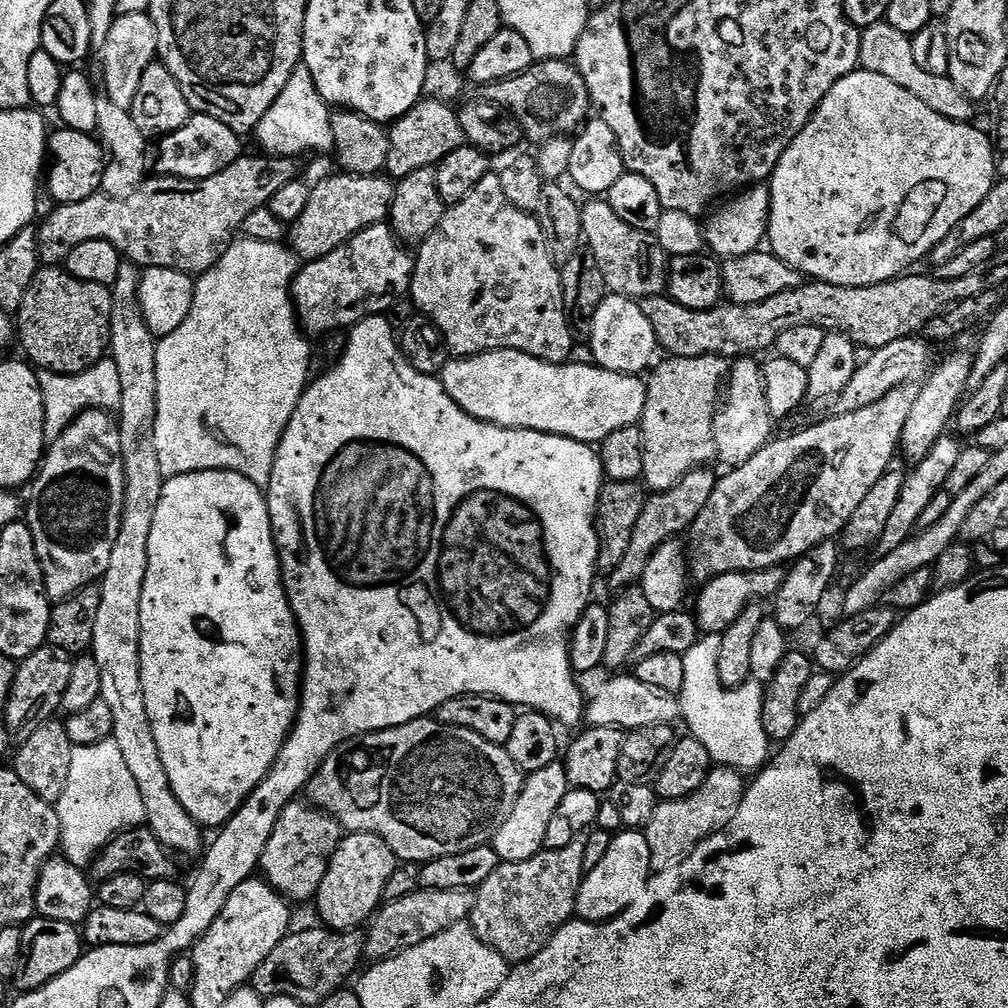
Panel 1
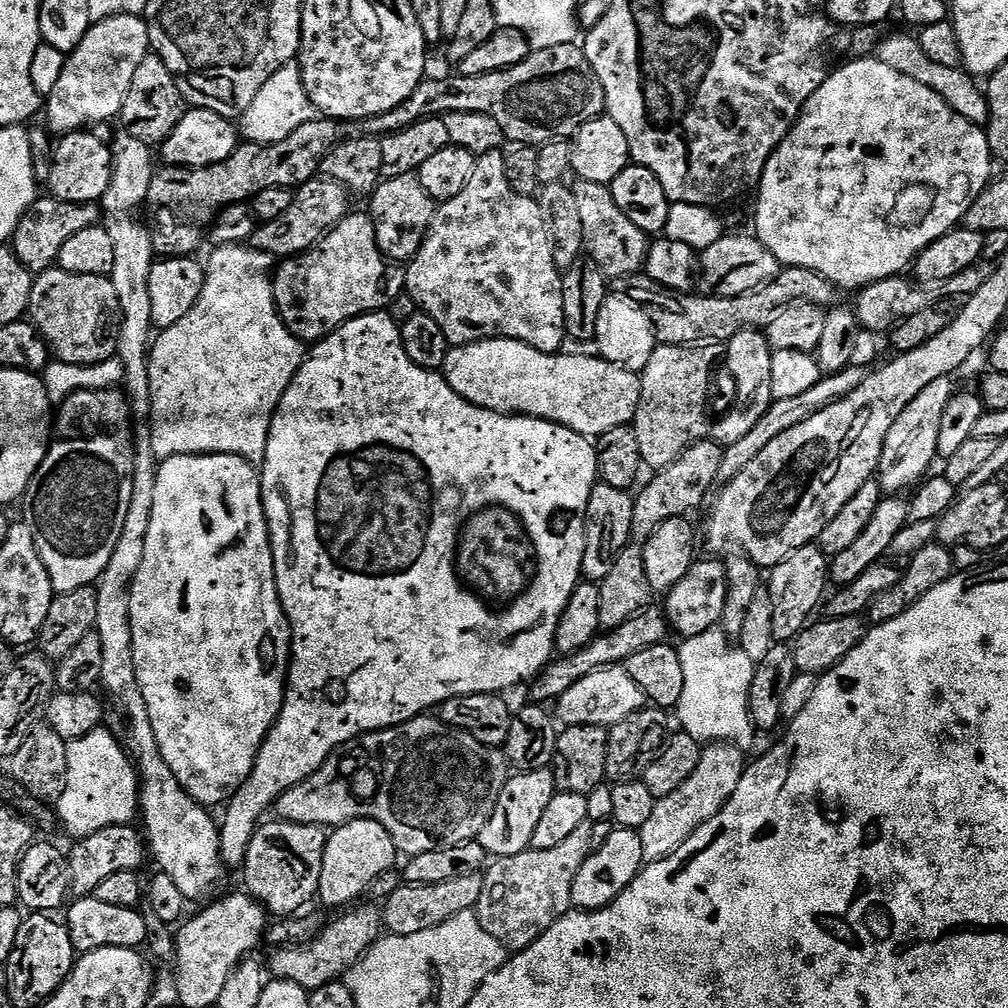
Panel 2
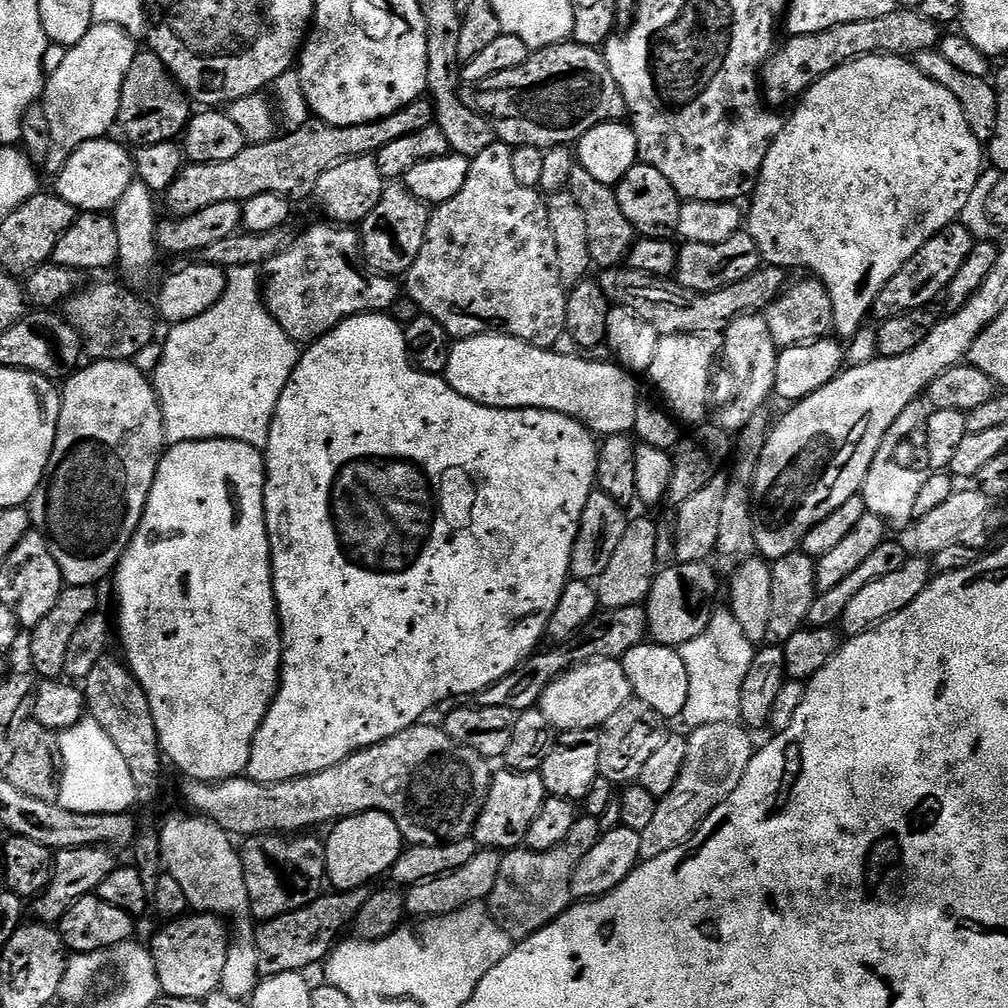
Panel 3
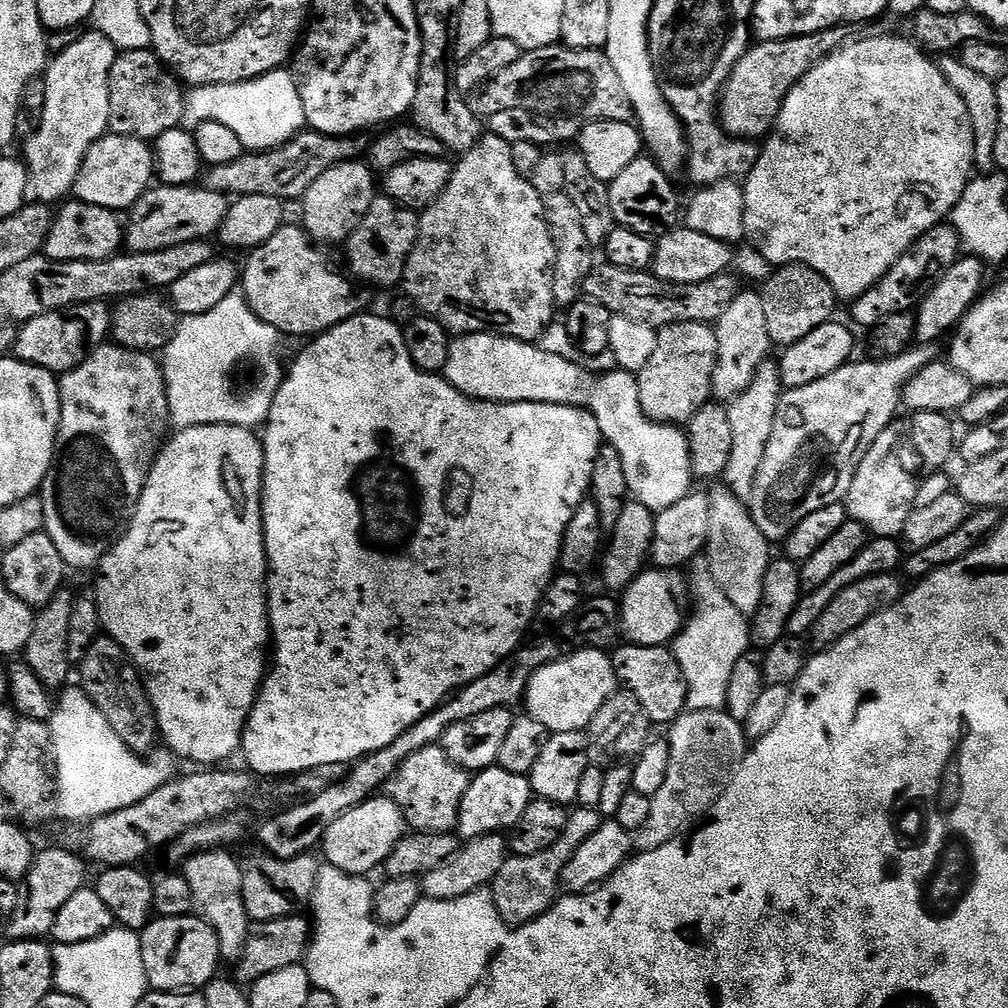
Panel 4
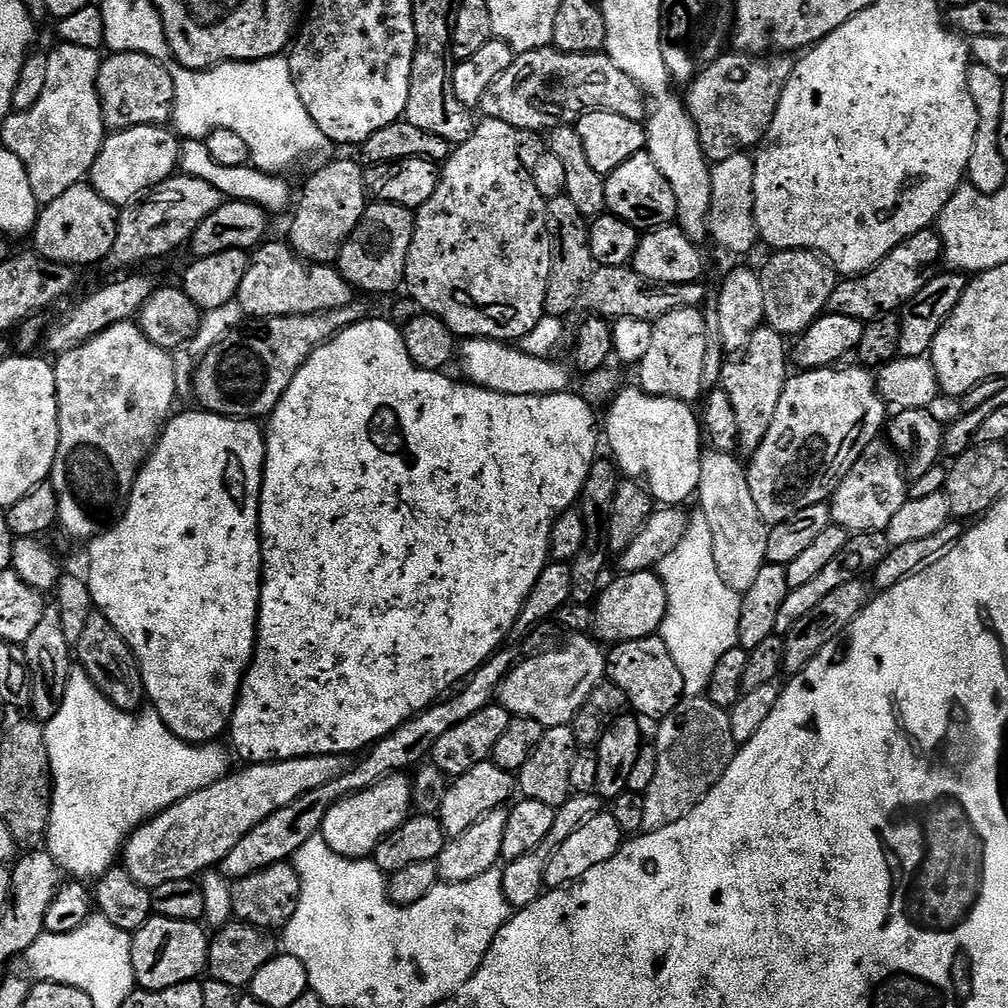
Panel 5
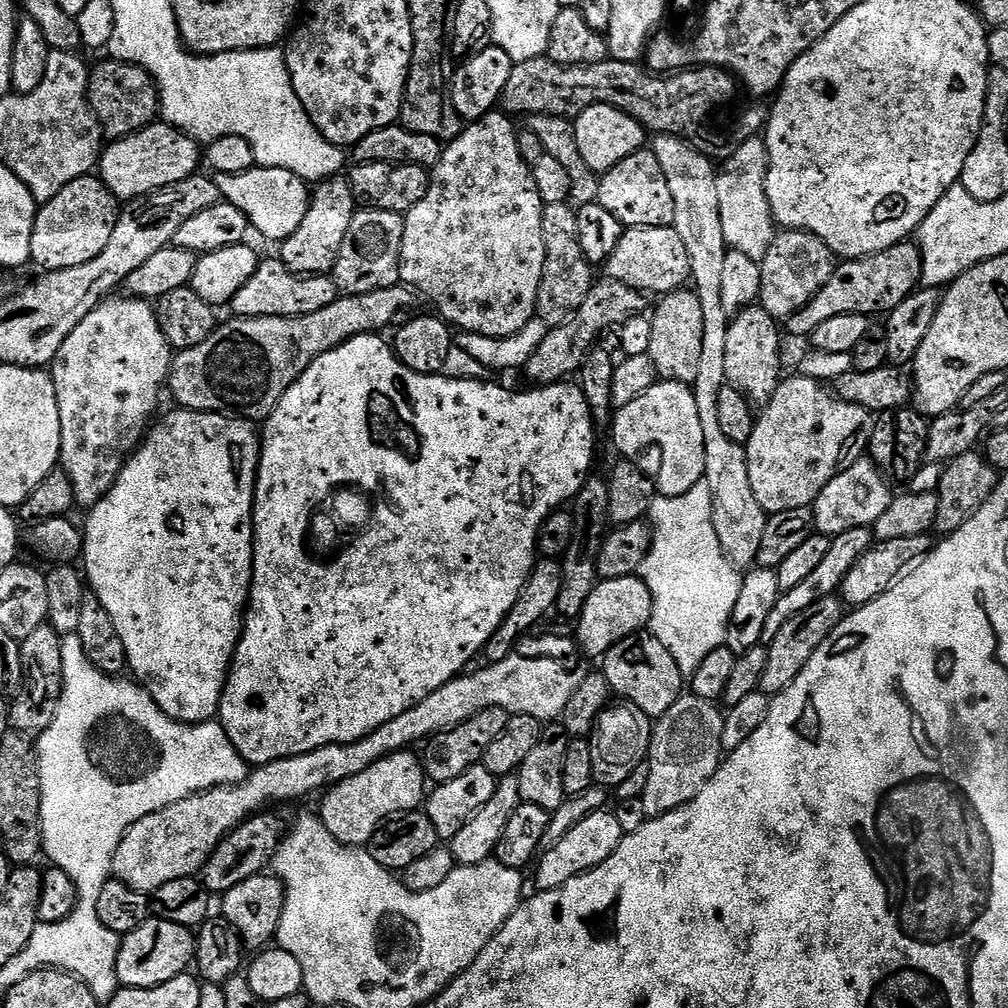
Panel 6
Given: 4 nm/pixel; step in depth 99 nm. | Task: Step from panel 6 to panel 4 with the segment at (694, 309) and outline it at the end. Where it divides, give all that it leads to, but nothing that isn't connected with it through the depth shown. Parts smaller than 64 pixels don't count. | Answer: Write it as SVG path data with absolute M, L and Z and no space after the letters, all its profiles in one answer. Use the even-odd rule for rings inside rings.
M668 324L656 333L656 345L636 376L642 410L659 424L687 425L688 419L712 396L712 375L718 367L718 338L711 324Z

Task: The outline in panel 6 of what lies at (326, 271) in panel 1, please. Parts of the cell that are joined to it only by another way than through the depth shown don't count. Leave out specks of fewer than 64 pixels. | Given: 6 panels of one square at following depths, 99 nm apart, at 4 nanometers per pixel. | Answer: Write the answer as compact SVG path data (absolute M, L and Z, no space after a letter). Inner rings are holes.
M279 258L261 259L258 270L254 270L254 278L234 294L230 305L231 315L236 318L262 318L263 316L301 316L314 314L314 310L322 310L322 306L330 306L338 293L331 275L299 276L294 274Z

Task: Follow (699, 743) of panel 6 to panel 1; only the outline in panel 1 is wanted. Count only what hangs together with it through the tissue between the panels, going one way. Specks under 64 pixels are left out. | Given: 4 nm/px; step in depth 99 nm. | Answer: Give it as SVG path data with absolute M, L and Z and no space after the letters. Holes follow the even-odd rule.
M713 767L700 788L681 800L665 800L657 803L654 818L650 818L646 835L650 842L650 858L653 869L672 868L683 860L706 837L726 827L734 818L744 797L746 780L735 768Z

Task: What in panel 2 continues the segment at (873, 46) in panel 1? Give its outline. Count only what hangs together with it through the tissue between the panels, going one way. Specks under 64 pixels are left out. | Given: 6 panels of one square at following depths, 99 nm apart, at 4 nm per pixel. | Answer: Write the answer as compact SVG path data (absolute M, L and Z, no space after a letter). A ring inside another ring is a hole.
M907 31L904 32L898 32L894 36L885 35L875 50L875 59L880 60L890 70L906 74L906 78L912 78L914 82L920 82L922 86L928 86L930 90L937 92L955 112L962 114L962 118L966 118L970 123L987 125L988 97L985 89L981 85L979 88L976 85L979 83L969 76L963 67L951 68L930 62L930 58L926 58L926 54L920 46L919 39ZM907 34L912 36L907 36Z

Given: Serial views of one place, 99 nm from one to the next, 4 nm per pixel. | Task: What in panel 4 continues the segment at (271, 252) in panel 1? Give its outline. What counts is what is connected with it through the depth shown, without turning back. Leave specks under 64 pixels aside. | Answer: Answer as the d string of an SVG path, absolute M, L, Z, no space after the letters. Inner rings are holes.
M240 290L226 294L226 298L222 298L222 302L214 306L214 310L206 310L206 314L183 317L177 323L170 342L162 350L169 421L177 429L211 424L259 429L267 421L274 398L286 375L285 365L280 365L280 340L282 341L281 333L252 313ZM239 364L252 364L256 371L256 381L249 388L236 388L235 382L231 380L232 371Z

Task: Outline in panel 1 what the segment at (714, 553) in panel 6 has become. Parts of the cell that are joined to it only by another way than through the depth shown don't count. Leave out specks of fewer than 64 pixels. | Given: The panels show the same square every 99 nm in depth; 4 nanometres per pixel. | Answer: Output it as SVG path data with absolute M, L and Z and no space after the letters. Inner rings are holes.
M708 634L684 653L686 674L682 677L682 690L678 694L680 716L688 723L690 735L706 746L717 765L735 768L741 774L755 774L770 760L770 741L762 726L764 693L756 682L741 684L739 688L725 688L718 678L719 649L720 636Z

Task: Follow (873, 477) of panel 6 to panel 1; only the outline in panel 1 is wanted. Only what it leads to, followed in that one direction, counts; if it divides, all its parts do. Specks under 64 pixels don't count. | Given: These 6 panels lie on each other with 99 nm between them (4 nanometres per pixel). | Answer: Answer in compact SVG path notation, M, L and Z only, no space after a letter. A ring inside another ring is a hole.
M971 351L956 352L953 356L946 357L936 369L933 367L927 373L923 381L925 384L916 392L914 406L910 406L910 418L906 418L906 426L900 438L899 451L908 459L908 462L926 458L930 446L934 446L934 442L938 442L941 436L949 431L956 415L956 409L960 407L960 401L969 391L968 383L972 373L973 359Z

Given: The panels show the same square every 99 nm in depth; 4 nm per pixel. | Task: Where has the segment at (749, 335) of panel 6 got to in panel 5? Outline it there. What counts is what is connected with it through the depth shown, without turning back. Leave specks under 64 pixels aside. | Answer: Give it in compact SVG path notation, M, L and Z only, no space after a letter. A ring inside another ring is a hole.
M762 326L750 338L737 360L740 360L737 364L725 363L719 387L734 405L734 414L738 421L739 451L751 454L758 450L758 446L762 446L762 438L766 438L766 430L770 430L770 422L774 422L778 398L782 398L782 390L790 375L790 348L779 332Z

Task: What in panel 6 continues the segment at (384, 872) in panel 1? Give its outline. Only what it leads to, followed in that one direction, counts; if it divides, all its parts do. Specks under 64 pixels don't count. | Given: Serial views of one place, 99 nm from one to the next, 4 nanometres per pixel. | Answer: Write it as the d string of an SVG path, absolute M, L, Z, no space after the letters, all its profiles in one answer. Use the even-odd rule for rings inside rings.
M415 751L395 752L374 766L366 766L362 774L354 774L354 778L346 778L342 782L331 785L323 793L324 801L320 804L318 815L320 821L338 838L338 842L353 846L367 845L368 839L374 835L381 824L390 816L399 812L417 811L426 800L426 777L424 765Z

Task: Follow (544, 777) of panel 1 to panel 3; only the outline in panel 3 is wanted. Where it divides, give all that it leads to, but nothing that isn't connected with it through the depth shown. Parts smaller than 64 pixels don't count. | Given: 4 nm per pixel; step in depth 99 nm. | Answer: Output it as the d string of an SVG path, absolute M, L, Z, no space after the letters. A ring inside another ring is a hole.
M497 771L475 817L474 839L477 845L484 850L519 849L524 843L530 822L538 810L542 810L545 799L544 783L539 772Z

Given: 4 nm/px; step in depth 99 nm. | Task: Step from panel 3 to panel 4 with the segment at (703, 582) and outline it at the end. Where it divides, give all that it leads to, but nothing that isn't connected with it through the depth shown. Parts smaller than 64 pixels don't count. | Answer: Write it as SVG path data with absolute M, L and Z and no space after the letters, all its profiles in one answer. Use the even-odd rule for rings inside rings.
M655 566L649 567L634 578L634 582L622 593L622 599L618 604L618 619L620 621L620 636L629 644L638 646L654 646L662 648L671 645L675 641L677 633L686 622L684 612L684 580L681 573L676 570L665 570Z

